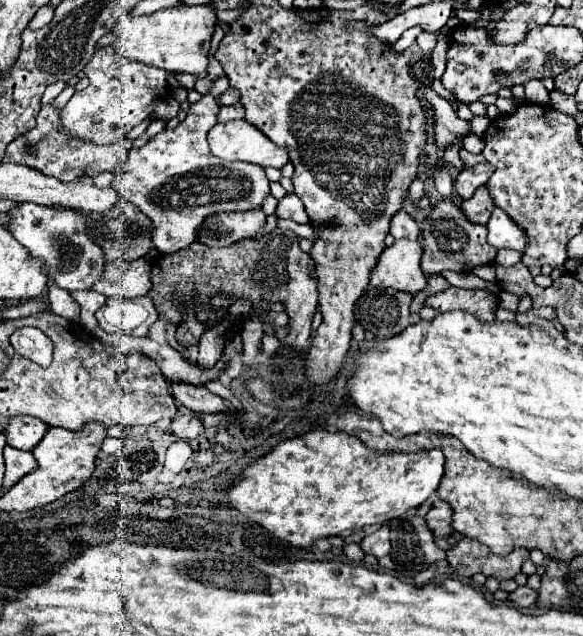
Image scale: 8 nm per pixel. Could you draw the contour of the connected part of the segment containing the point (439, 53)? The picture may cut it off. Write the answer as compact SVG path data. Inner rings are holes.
M442 35L444 37L438 39L438 43L432 52L431 62L434 66L433 75L434 82L432 88L439 95L439 90L447 90L441 83L441 76L445 71L446 66L446 52L451 41L450 36Z

